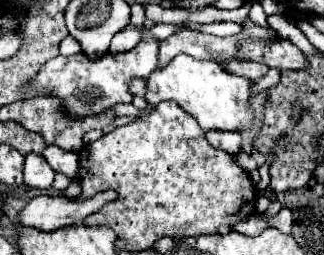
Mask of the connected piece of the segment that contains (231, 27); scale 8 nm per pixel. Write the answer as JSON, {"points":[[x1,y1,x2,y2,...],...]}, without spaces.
{"points":[[213,22,213,24,195,24,195,28,199,28,201,32,209,32,209,34,217,34,217,36,231,36,241,32,241,24,235,22]]}

